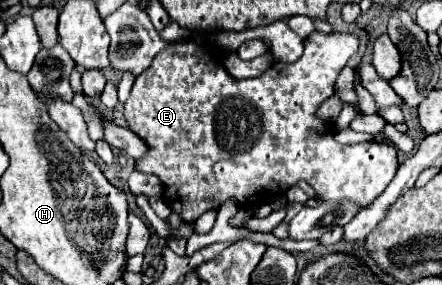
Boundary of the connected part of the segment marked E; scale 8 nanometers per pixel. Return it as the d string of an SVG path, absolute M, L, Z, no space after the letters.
M314 31L304 39L304 53L298 61L276 61L260 77L234 79L224 69L218 58L218 49L212 43L170 43L154 57L152 65L136 77L130 97L124 103L128 127L152 147L148 159L140 159L136 169L142 173L154 173L166 183L164 203L186 223L196 221L208 209L218 209L230 197L240 205L254 205L254 201L260 199L256 195L258 189L268 189L268 193L278 195L296 181L312 185L316 197L322 201L352 201L362 207L370 205L396 175L400 165L396 147L378 141L340 145L334 141L332 123L314 117L316 109L334 95L336 77L356 49L358 37L350 33Z

